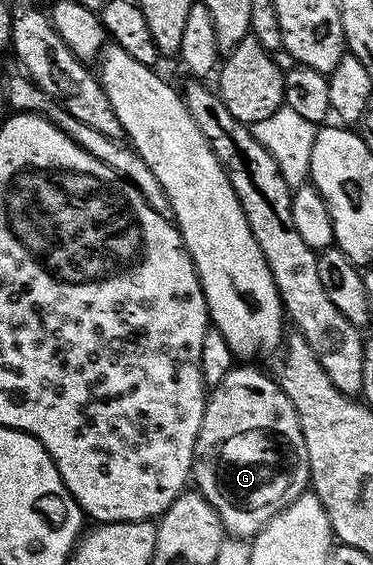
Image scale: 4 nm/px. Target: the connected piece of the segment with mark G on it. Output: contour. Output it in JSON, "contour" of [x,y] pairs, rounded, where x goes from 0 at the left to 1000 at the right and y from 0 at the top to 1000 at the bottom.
{"contour":[[[646,650],[617,653],[592,680],[571,687],[552,712],[547,742],[531,765],[531,775],[525,777],[520,812],[520,828],[515,832],[517,857],[531,857],[523,858],[528,871],[539,873],[542,881],[582,904],[584,915],[595,922],[598,938],[603,938],[619,952],[678,954],[689,950],[694,940],[702,938],[743,908],[761,904],[796,880],[823,871],[831,855],[826,791],[815,791],[815,770],[804,763],[804,742],[794,735],[794,720],[783,720],[783,706],[772,699],[761,699],[761,692],[745,681],[743,673],[737,673],[727,662],[721,667],[718,662],[700,660],[692,653],[646,653]]]}

